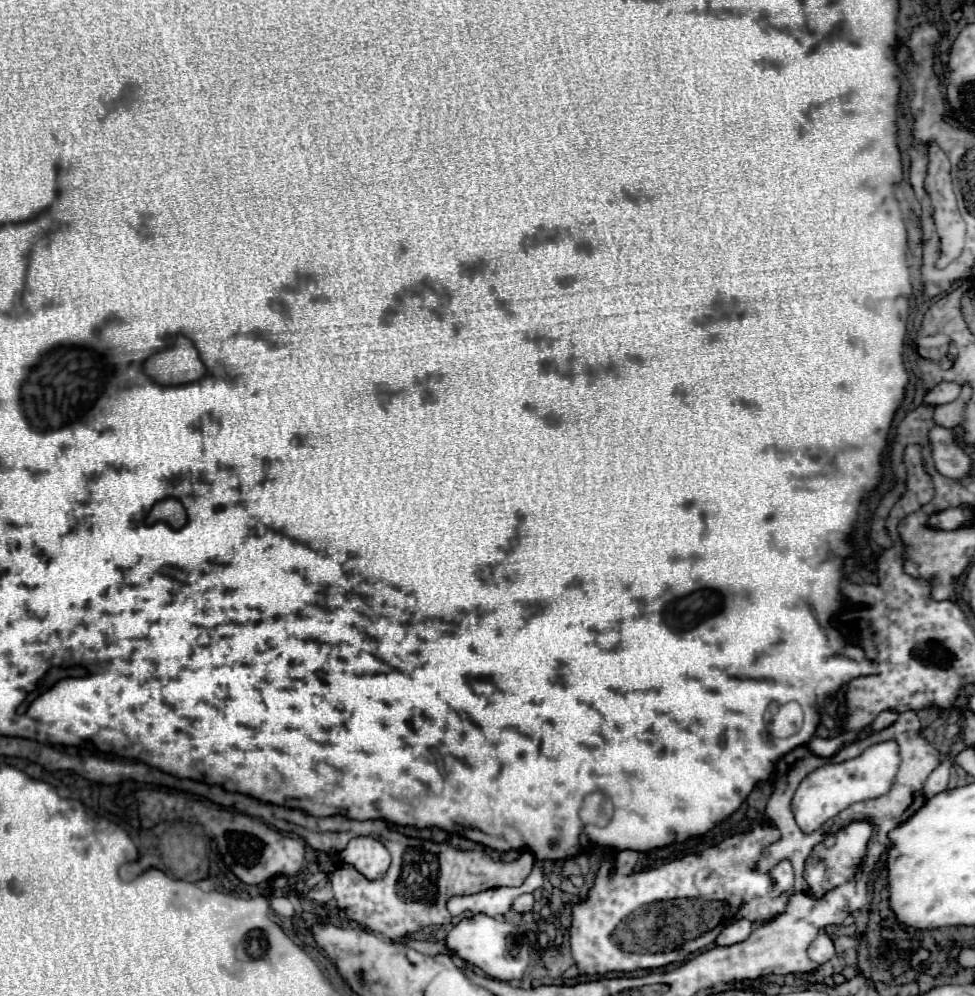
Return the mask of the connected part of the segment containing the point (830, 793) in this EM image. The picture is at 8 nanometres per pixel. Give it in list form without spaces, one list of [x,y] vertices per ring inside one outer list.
[[[889,740],[889,742],[881,742],[867,748],[859,758],[847,760],[841,764],[827,764],[813,770],[799,784],[797,794],[793,796],[793,812],[795,812],[797,826],[805,834],[811,834],[819,830],[823,822],[827,822],[831,816],[839,814],[847,806],[861,800],[883,796],[891,788],[897,768],[899,768],[899,748],[893,740]]]

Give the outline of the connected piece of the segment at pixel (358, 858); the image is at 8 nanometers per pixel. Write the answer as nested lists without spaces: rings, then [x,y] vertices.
[[[359,836],[359,838],[353,838],[343,852],[337,854],[335,862],[351,864],[369,880],[377,880],[377,878],[383,878],[385,872],[389,870],[391,854],[377,838]]]

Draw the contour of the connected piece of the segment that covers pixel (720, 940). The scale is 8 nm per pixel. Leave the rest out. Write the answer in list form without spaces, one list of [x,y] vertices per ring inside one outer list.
[[[741,918],[741,920],[735,920],[731,924],[727,924],[721,934],[717,936],[717,944],[719,946],[731,946],[731,944],[737,944],[737,942],[743,942],[753,930],[753,924],[747,920],[747,918]]]

